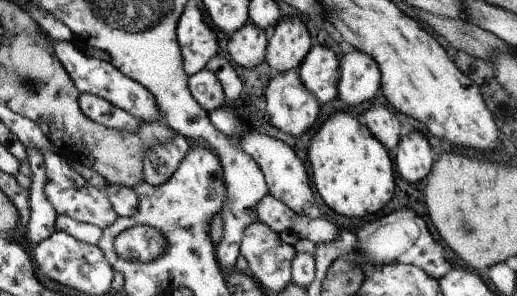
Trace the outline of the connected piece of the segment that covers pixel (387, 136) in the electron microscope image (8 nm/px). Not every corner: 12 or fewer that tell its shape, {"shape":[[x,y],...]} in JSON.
{"shape":[[381,104],[363,112],[371,134],[392,153],[401,140],[395,112]]}

